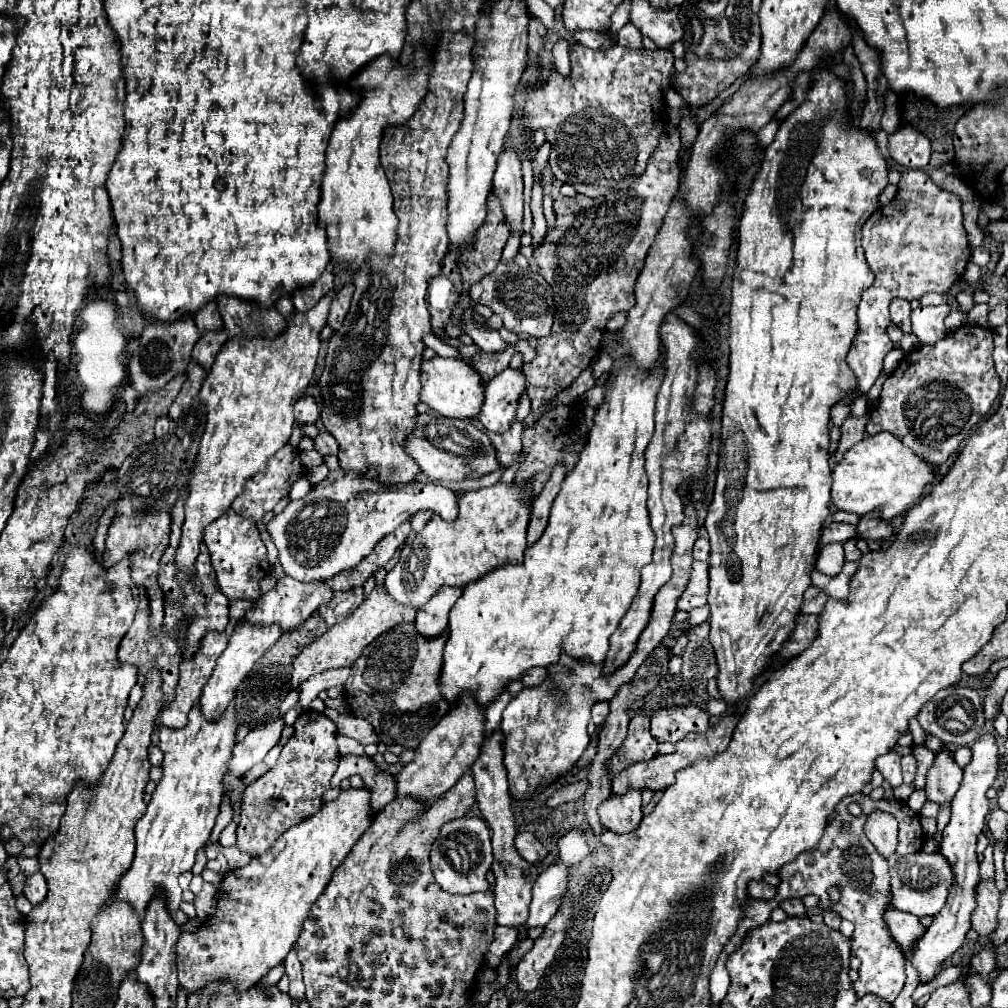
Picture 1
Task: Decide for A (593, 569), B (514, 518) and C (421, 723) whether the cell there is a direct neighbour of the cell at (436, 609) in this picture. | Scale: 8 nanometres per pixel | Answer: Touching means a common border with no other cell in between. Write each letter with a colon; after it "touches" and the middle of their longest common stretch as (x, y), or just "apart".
A: touches (453, 606)
B: touches (437, 589)
C: touches (424, 634)

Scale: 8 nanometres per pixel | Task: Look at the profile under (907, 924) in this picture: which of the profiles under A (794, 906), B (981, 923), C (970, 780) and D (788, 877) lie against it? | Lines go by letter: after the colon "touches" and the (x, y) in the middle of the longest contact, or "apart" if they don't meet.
A: apart
B: apart
C: touches (919, 939)
D: touches (886, 927)

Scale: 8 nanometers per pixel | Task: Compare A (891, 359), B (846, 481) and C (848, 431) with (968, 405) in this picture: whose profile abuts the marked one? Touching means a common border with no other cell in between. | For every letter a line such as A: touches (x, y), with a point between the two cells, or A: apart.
A: touches (896, 366)
B: touches (887, 432)
C: touches (868, 422)

